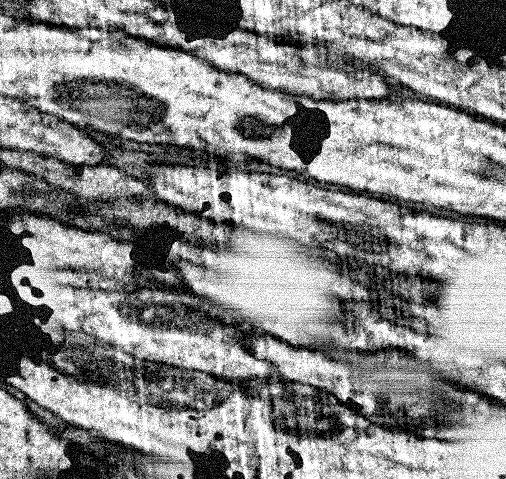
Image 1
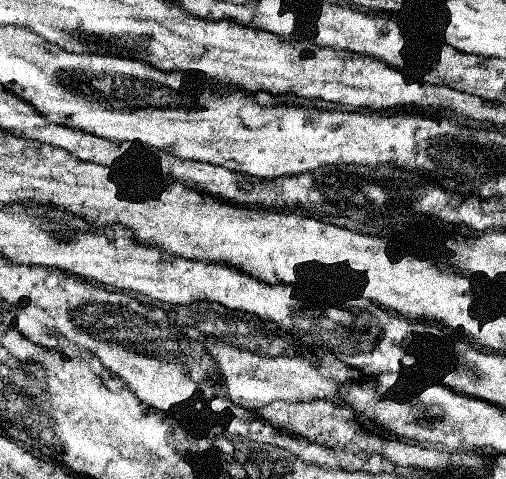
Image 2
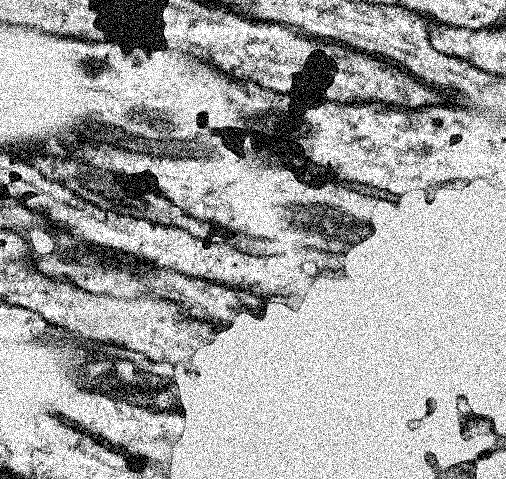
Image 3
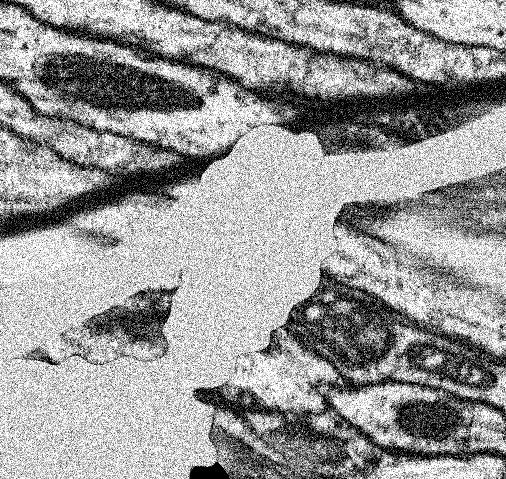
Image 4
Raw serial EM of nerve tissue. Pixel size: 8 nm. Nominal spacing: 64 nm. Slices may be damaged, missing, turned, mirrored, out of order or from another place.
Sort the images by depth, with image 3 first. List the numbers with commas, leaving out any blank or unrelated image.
3, 1, 4, 2

